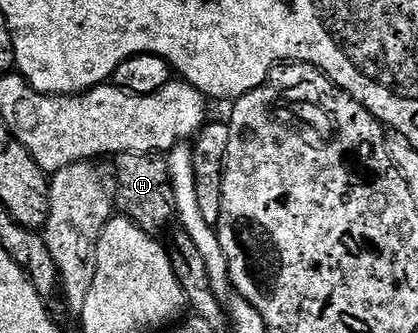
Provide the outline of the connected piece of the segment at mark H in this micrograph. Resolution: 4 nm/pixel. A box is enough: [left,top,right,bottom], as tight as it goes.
[112,153,176,237]

